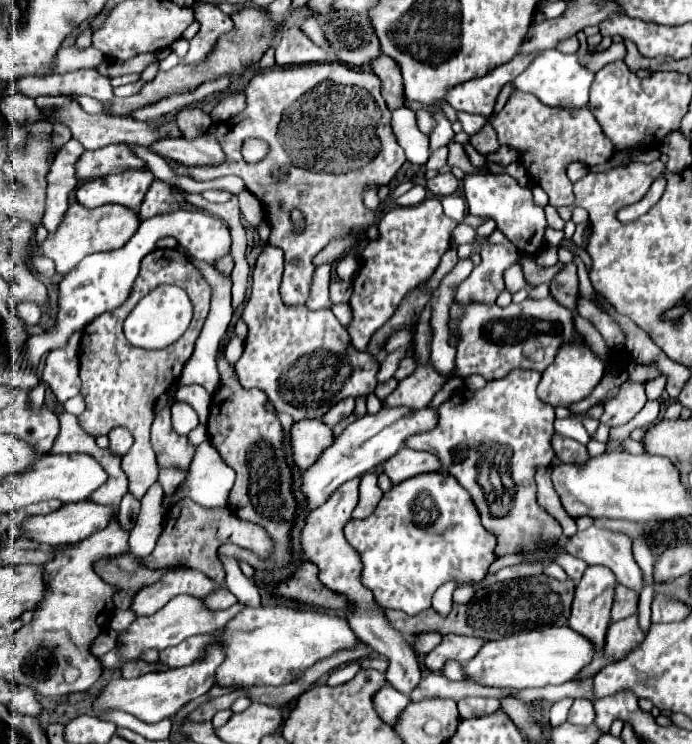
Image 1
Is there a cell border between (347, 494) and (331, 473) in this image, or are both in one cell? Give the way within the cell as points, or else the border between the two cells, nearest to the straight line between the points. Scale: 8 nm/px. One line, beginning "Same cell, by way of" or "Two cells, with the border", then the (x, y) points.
Two cells, with the border (310, 511), (324, 504), (329, 499), (329, 496), (332, 496), (333, 492), (337, 491), (337, 488), (348, 483), (349, 480), (359, 478)

